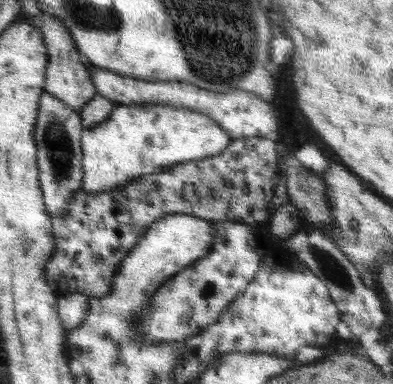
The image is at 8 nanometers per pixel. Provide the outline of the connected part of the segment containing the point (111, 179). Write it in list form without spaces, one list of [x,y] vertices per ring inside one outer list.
[[[167,104],[117,105],[107,119],[82,131],[81,190],[96,193],[122,188],[144,175],[156,174],[158,169],[214,157],[231,142],[225,130],[194,109]]]

